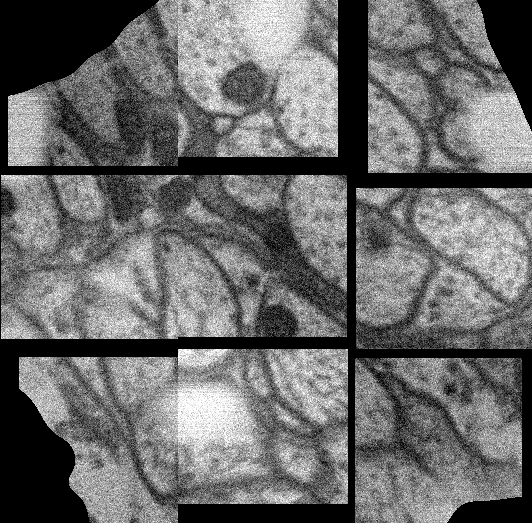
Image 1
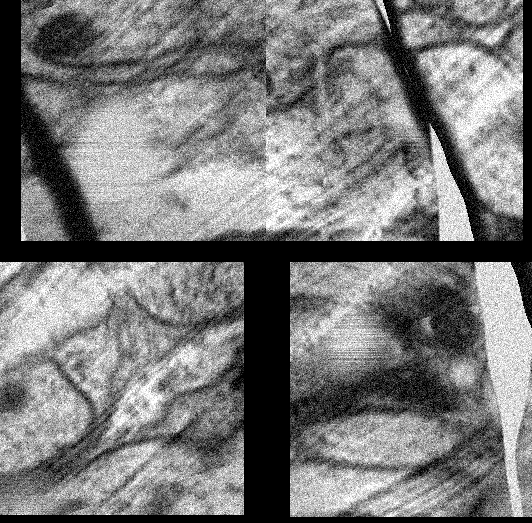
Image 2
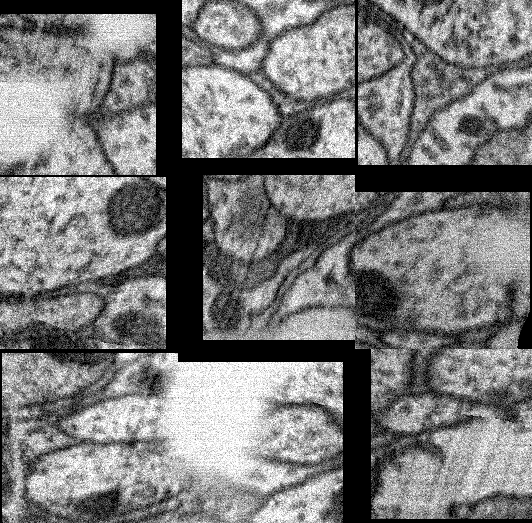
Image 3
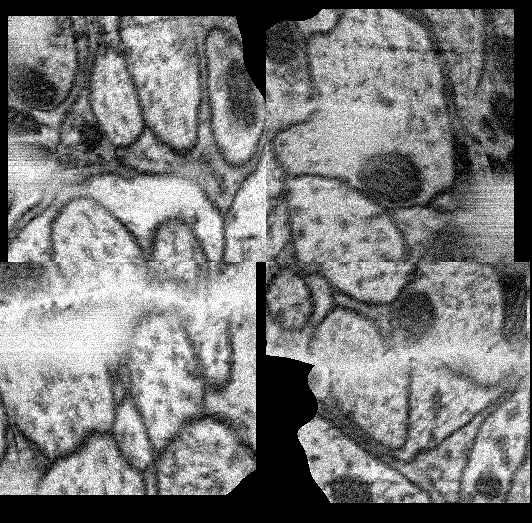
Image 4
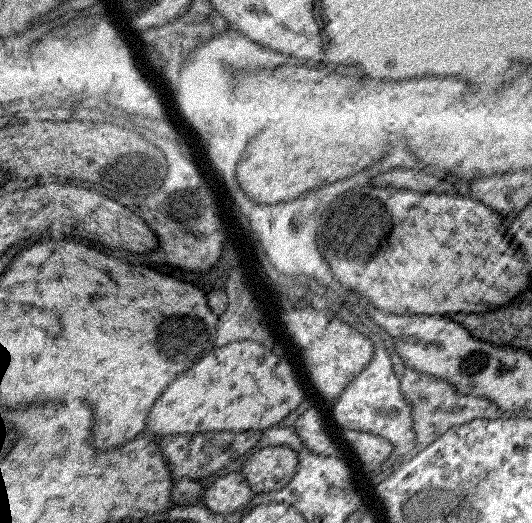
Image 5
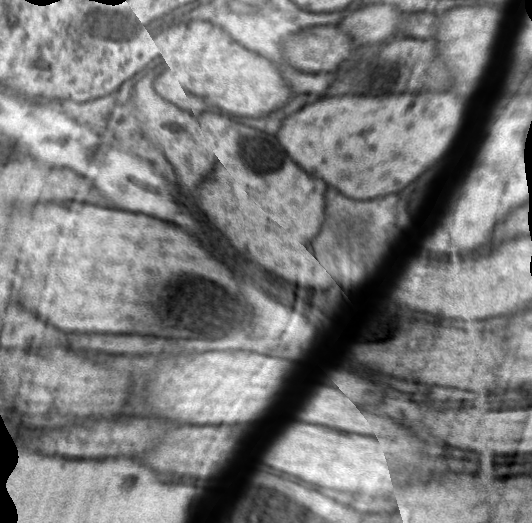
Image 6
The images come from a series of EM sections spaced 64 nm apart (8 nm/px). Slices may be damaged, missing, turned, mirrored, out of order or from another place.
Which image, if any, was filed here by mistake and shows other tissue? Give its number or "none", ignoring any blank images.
none

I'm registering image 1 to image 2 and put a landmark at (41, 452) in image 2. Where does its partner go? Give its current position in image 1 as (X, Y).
(325, 268)

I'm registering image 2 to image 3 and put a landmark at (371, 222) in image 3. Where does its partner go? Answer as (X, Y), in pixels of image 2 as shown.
(90, 452)

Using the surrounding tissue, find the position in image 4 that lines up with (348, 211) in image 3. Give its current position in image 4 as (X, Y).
(501, 316)

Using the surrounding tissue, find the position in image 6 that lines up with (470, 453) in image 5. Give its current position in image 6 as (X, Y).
(87, 69)

